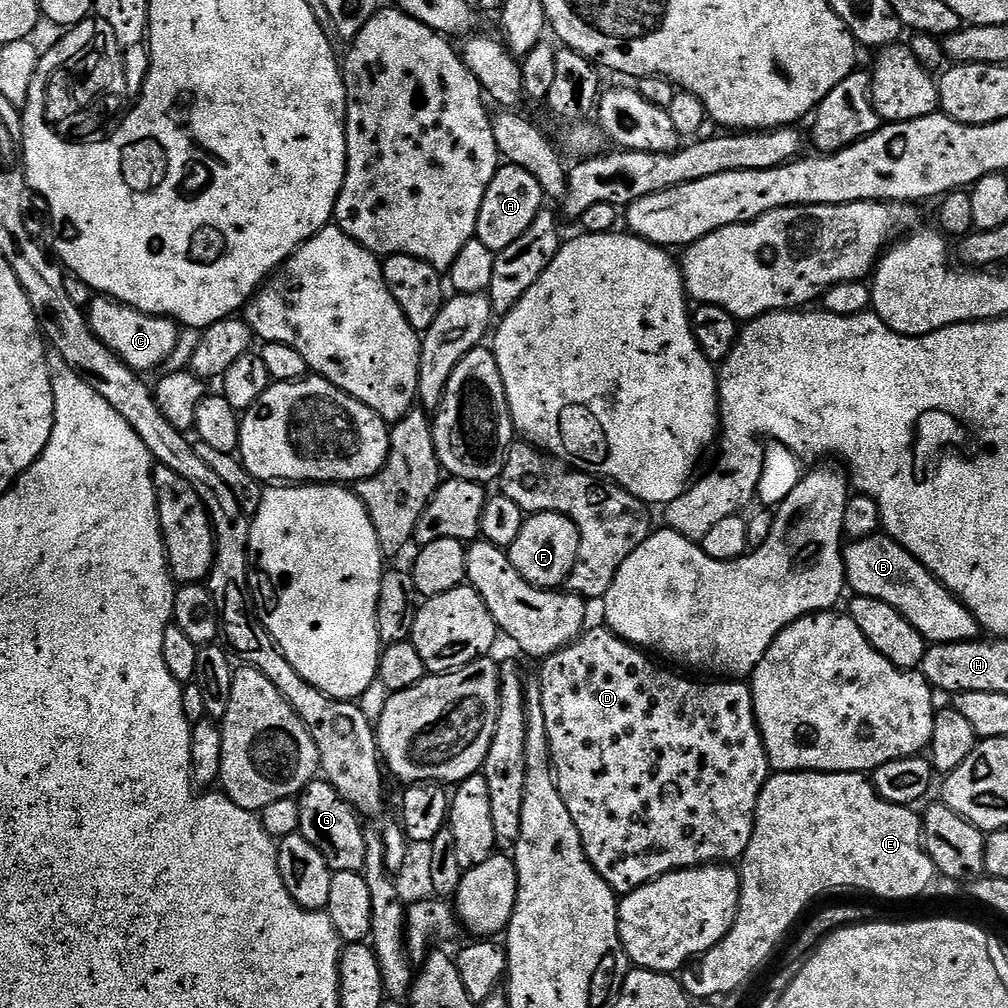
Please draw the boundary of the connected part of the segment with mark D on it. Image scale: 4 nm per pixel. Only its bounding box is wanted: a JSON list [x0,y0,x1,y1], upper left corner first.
[538,626,770,894]

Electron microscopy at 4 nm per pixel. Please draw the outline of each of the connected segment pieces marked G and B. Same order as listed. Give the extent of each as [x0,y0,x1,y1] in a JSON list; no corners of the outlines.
[[298,778,366,873],[844,534,981,645]]

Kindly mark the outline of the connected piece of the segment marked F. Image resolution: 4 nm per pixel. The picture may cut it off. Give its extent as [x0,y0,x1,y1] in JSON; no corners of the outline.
[506,512,580,590]

